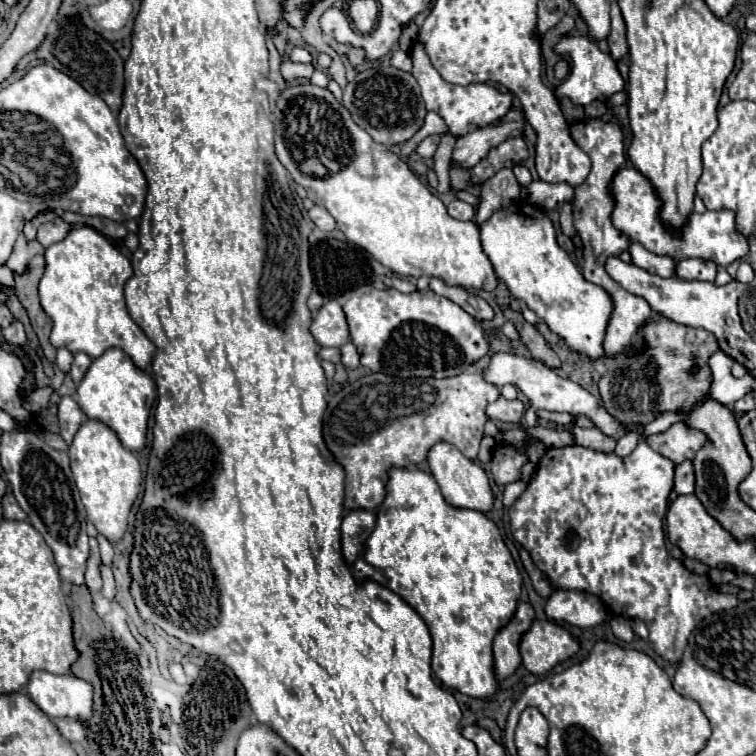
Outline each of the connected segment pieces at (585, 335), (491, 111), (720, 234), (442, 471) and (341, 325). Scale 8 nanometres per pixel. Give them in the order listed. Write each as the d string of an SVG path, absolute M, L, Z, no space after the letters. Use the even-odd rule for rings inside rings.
M521 203L519 205L519 215L517 213L509 213L509 211L493 213L493 217L481 225L481 243L483 243L485 255L493 263L493 269L495 269L497 277L509 287L511 295L515 299L525 301L525 305L531 311L535 311L555 335L565 339L565 345L571 351L587 355L593 361L605 357L603 339L605 339L605 329L609 325L609 317L613 313L611 295L603 287L583 279L583 275L577 269L577 265L557 245L553 223L549 221L549 217L539 207L535 207L535 211L533 211L531 205Z
M417 43L413 47L411 59L413 59L413 77L419 81L421 97L425 101L427 111L435 111L437 115L441 115L443 121L447 121L447 129L453 137L459 137L459 135L471 133L479 127L491 125L493 121L501 119L511 109L511 101L513 101L511 93L499 93L497 89L493 89L491 85L485 85L485 83L473 83L467 87L447 83L431 65L421 43Z
M633 167L621 169L611 185L613 197L615 197L615 209L613 209L613 225L623 231L631 241L639 241L647 251L655 255L667 255L673 259L705 259L713 261L719 267L727 267L729 263L743 259L749 253L747 237L737 231L735 225L735 213L729 209L721 211L705 211L705 213L691 213L685 221L685 225L679 229L679 235L671 231L661 219L659 211L663 207L655 187L649 183L645 175L641 175Z
M437 443L429 451L429 467L431 473L445 497L445 501L457 509L475 509L487 513L493 509L493 493L487 479L487 473L473 461L469 461L455 445L451 443Z
M331 299L313 317L311 333L321 347L341 347L351 341L343 307Z

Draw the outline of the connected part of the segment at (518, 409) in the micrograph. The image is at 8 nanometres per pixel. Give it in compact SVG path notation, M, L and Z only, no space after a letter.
M499 397L495 403L487 407L487 415L491 421L501 421L511 425L517 425L523 413L525 413L525 407L521 401L507 401L505 397Z

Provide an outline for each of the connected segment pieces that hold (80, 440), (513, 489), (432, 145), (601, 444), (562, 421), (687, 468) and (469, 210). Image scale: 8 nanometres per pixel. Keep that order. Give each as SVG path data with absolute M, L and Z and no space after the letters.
M87 419L77 431L69 447L69 457L77 489L87 511L87 519L109 543L119 543L127 531L131 507L141 491L139 461L121 445L117 435L107 425L93 419Z
M513 481L505 487L505 493L503 493L503 505L505 507L511 507L515 503L515 499L525 491L527 483L525 481Z
M429 135L429 137L425 137L425 139L415 147L415 153L417 153L419 157L423 157L423 159L431 159L433 153L435 153L435 149L437 149L437 145L439 145L439 139L441 139L441 135Z
M599 429L593 431L573 431L575 443L595 449L595 451L603 451L603 453L611 453L617 445L617 441L613 441L613 437L605 437Z
M539 411L537 415L539 415L539 417L543 417L543 419L549 419L549 421L551 421L551 423L555 423L557 427L571 425L571 421L573 421L573 417L571 417L569 413L549 413L549 411Z
M685 461L675 467L675 491L679 495L687 495L695 491L695 473L691 461Z
M461 199L451 201L451 203L447 205L447 211L449 211L451 217L461 219L461 221L469 221L469 219L475 217L475 207L469 205L469 203L465 203L465 201L461 201Z

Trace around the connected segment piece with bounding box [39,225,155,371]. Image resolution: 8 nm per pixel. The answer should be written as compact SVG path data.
M73 227L71 233L51 245L45 251L45 273L39 281L39 295L41 295L41 305L45 309L45 313L49 315L49 319L53 321L53 329L49 335L49 341L55 349L65 347L69 349L73 355L75 353L87 353L89 357L101 357L107 349L111 347L119 347L121 351L125 351L135 365L145 371L155 355L155 345L145 337L145 333L139 329L139 325L129 317L129 311L125 307L125 297L123 297L123 287L125 281L133 275L133 267L129 263L127 257L123 257L101 233L97 233L93 227Z

